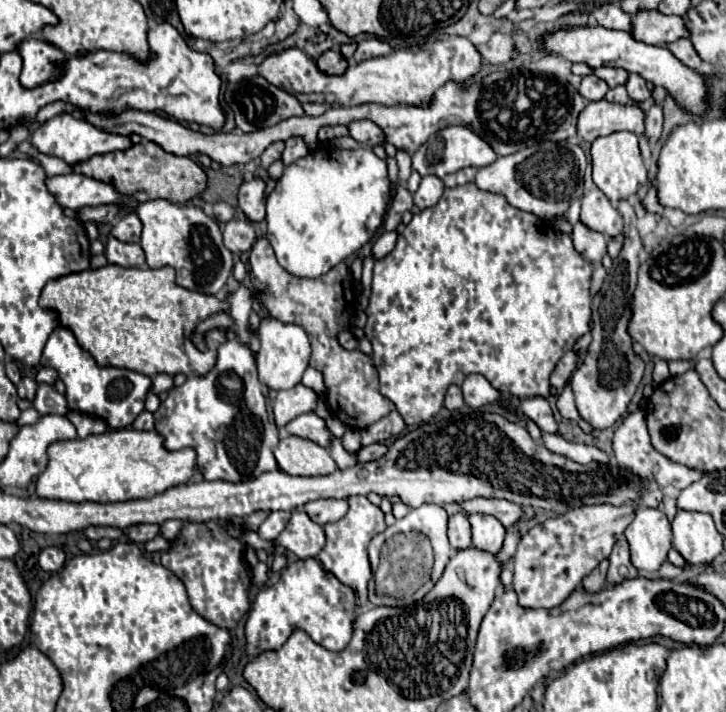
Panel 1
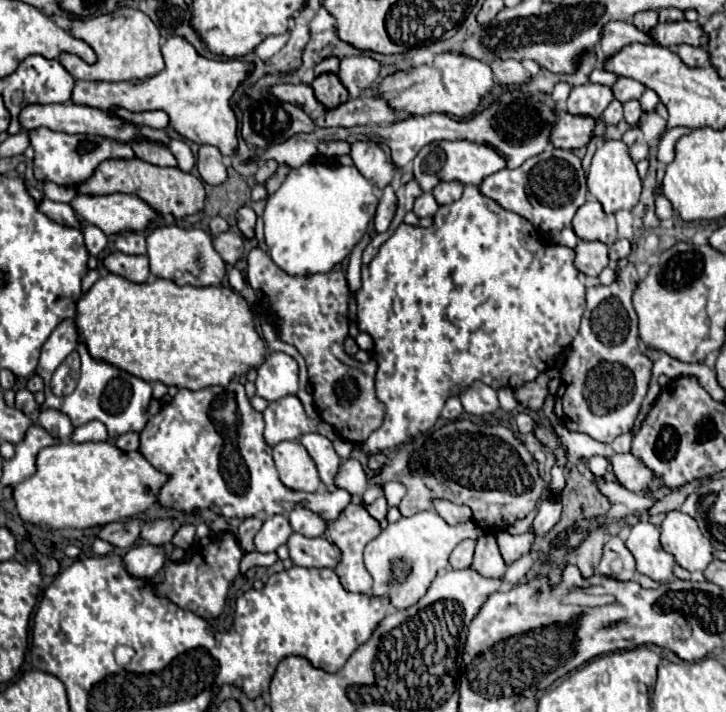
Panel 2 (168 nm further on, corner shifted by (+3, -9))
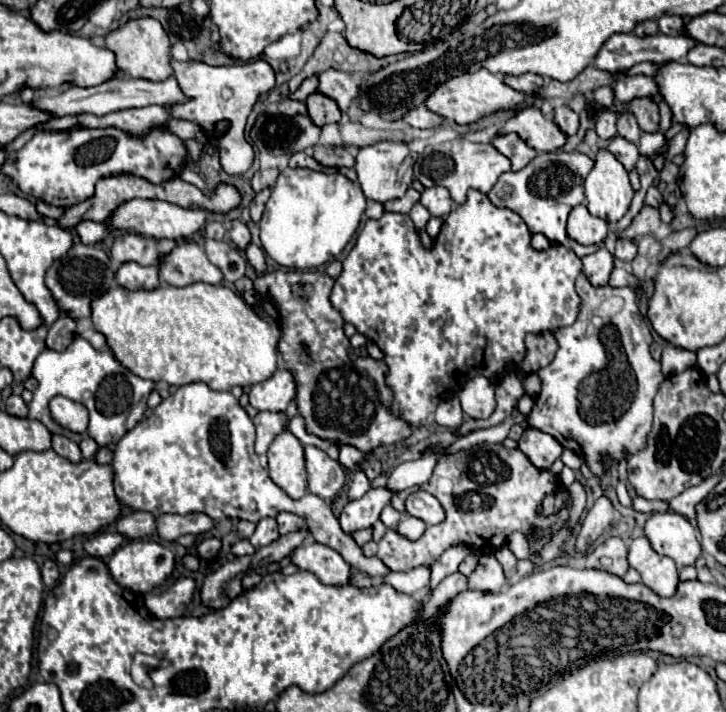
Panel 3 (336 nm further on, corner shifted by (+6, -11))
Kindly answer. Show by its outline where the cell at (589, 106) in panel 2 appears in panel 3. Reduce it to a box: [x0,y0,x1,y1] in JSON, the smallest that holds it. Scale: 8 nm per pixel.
[553,106,579,136]

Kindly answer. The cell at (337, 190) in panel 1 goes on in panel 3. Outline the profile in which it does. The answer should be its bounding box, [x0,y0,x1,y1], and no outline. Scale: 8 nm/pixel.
[261,168,365,270]

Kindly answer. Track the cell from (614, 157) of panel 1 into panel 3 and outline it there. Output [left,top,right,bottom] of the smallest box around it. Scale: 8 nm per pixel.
[585,150,633,224]

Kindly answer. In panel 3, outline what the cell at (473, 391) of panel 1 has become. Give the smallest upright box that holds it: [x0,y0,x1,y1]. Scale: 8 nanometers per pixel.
[459,376,495,418]

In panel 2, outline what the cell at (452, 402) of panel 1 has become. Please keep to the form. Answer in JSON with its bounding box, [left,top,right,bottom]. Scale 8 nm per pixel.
[442,396,462,420]

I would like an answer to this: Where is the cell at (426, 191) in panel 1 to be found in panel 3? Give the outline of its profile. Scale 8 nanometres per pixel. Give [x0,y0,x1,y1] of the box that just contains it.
[409,204,431,230]

